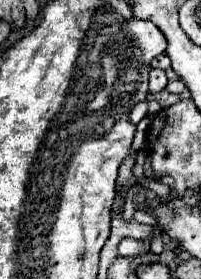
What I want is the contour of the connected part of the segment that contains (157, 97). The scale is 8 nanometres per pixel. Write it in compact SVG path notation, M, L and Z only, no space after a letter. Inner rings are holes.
M160 91L160 93L148 93L148 101L158 101L160 107L168 109L170 105L174 105L176 101L180 101L180 95L172 95L170 91Z

